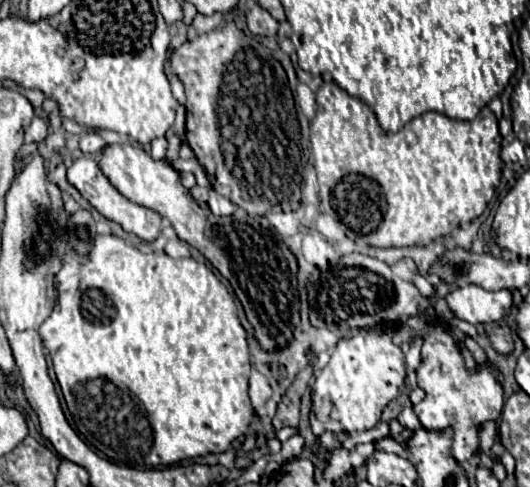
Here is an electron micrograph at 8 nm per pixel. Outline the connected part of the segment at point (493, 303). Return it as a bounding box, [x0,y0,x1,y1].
[447,285,513,325]

